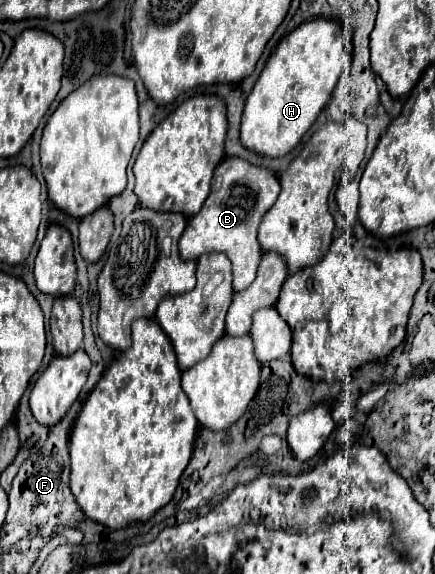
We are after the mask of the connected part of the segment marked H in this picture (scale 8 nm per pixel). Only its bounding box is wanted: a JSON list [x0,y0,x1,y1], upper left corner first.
[240,19,342,157]

